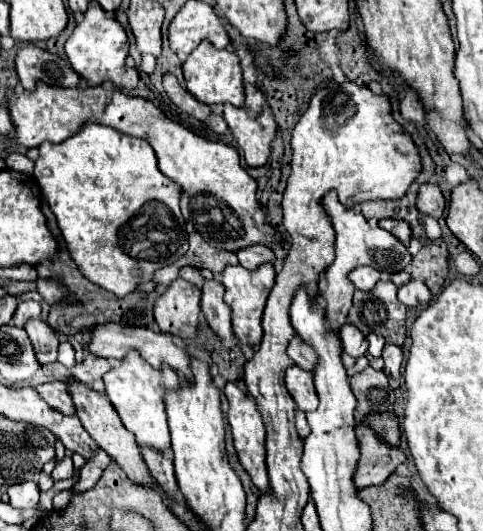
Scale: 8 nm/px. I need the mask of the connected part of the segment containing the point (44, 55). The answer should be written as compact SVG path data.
M22 43L16 57L16 69L22 87L28 91L34 91L38 81L52 87L78 87L82 83L80 75L70 67L70 63L32 43Z

